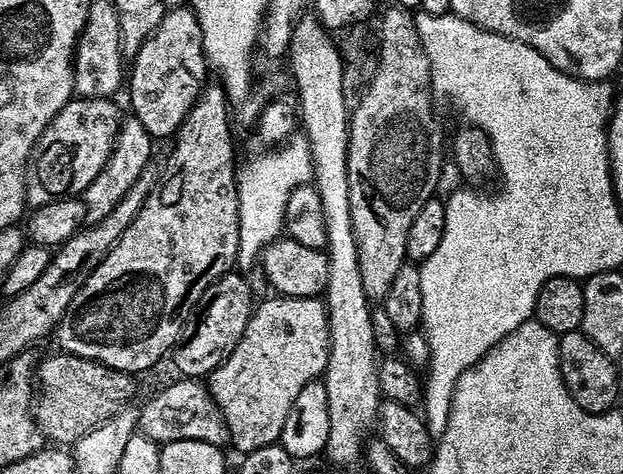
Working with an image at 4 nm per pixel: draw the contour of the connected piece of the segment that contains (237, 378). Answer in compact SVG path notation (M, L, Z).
M281 296L273 299L277 300L269 300L254 311L239 346L211 377L213 401L220 406L229 424L232 447L237 447L241 454L278 443L287 414L291 414L291 406L295 406L295 398L303 394L308 384L318 383L329 367L329 309L326 301L316 296Z

